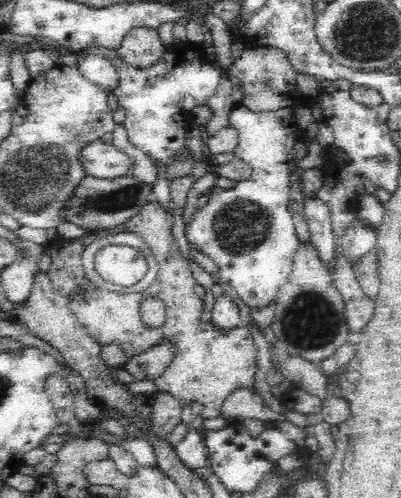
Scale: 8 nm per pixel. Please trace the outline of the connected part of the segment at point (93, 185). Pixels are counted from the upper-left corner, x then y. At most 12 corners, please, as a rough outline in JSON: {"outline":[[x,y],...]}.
{"outline":[[88,175],[62,213],[99,234],[138,214],[152,183]]}

